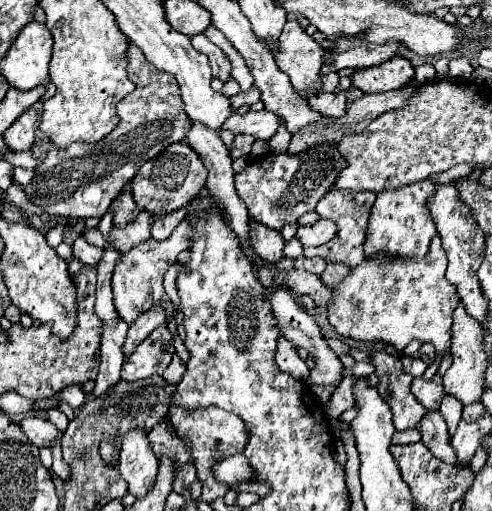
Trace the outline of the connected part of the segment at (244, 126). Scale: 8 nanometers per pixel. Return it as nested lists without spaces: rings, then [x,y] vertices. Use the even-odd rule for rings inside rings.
[[[259,111],[259,113],[245,113],[245,115],[233,115],[233,119],[229,119],[229,123],[223,127],[223,129],[231,129],[235,133],[249,133],[253,135],[255,139],[263,139],[263,141],[269,141],[279,125],[281,125],[281,117],[273,111]]]

